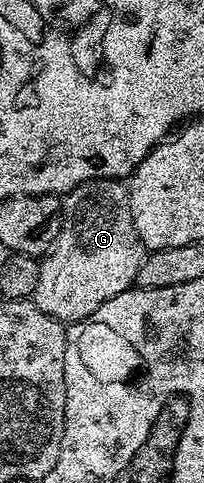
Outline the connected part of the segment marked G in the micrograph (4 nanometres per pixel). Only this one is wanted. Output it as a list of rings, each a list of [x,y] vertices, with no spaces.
[[[90,180],[87,184],[77,184],[73,190],[65,193],[61,197],[58,236],[55,238],[50,251],[41,257],[40,282],[36,282],[36,290],[32,297],[34,305],[40,310],[44,310],[44,314],[48,314],[52,318],[62,321],[63,325],[69,326],[75,324],[77,320],[88,318],[88,314],[100,310],[100,306],[104,306],[104,302],[108,302],[108,298],[116,298],[116,294],[120,294],[124,290],[131,288],[134,284],[136,274],[142,265],[142,260],[146,255],[148,255],[148,249],[140,242],[140,238],[136,234],[136,226],[132,222],[129,187],[122,180]]]

